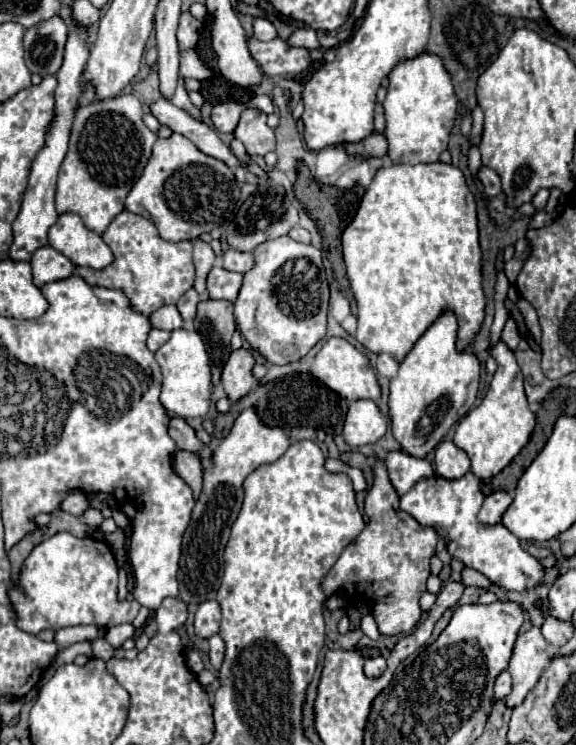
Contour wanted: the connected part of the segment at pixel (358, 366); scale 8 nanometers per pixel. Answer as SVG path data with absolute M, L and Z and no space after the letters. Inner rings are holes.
M339 337L329 339L321 347L321 351L315 355L315 361L313 361L309 373L317 381L321 381L323 385L327 385L331 391L339 393L341 397L345 397L349 401L355 401L355 399L377 401L379 395L381 395L381 389L377 385L377 377L375 377L369 361L367 361L367 357L363 357L363 353L359 353L349 341L339 339Z

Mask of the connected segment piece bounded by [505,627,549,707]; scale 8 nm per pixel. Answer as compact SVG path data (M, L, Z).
M531 627L527 633L517 637L511 661L507 665L507 671L513 677L513 691L505 699L507 705L511 707L521 705L525 695L535 687L549 661L545 649L547 641L541 635L539 627Z

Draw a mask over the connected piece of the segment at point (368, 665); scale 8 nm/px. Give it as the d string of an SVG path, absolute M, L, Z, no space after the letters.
M375 657L375 659L365 661L365 675L367 677L381 677L385 669L387 669L387 663L383 657Z

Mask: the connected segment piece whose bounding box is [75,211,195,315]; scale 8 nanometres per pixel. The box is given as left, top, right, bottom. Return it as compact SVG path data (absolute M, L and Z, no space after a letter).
M129 211L119 213L111 225L103 233L103 241L111 247L115 261L97 271L89 267L77 267L75 275L83 277L89 285L99 285L107 289L121 289L129 301L131 307L143 315L151 315L163 305L177 303L179 297L193 287L195 279L195 267L191 261L193 243L191 241L179 241L169 243L159 237L159 231L155 229L153 221L133 215Z

